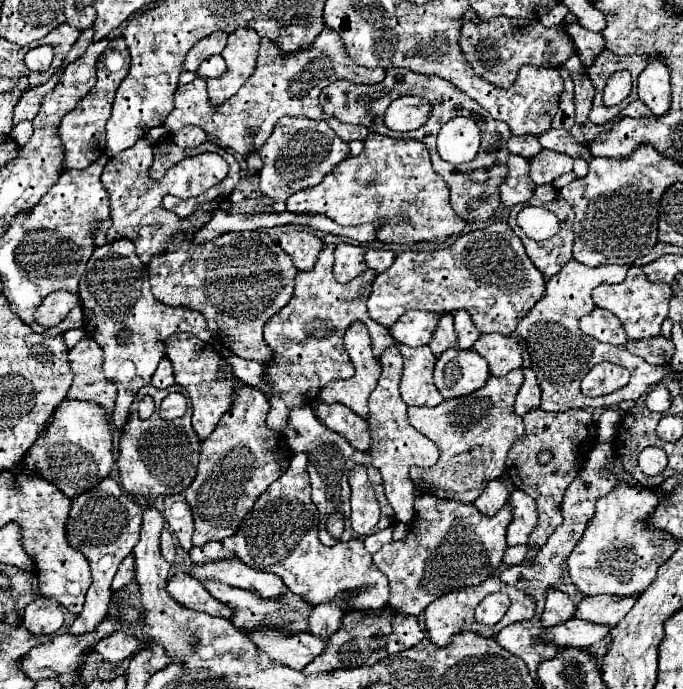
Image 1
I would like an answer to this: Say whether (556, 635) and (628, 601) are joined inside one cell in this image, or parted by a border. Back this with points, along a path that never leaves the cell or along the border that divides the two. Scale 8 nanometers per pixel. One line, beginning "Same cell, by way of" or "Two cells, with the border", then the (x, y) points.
Two cells, with the border (575, 617), (585, 620), (586, 622), (593, 622), (596, 624), (609, 624), (613, 627)

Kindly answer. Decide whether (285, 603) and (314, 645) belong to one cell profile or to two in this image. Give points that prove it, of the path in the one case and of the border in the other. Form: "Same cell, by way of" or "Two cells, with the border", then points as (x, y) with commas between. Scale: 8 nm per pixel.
Two cells, with the border (245, 631), (269, 630), (277, 631), (277, 633), (282, 632), (282, 634), (286, 636), (301, 635), (301, 633), (309, 632)

